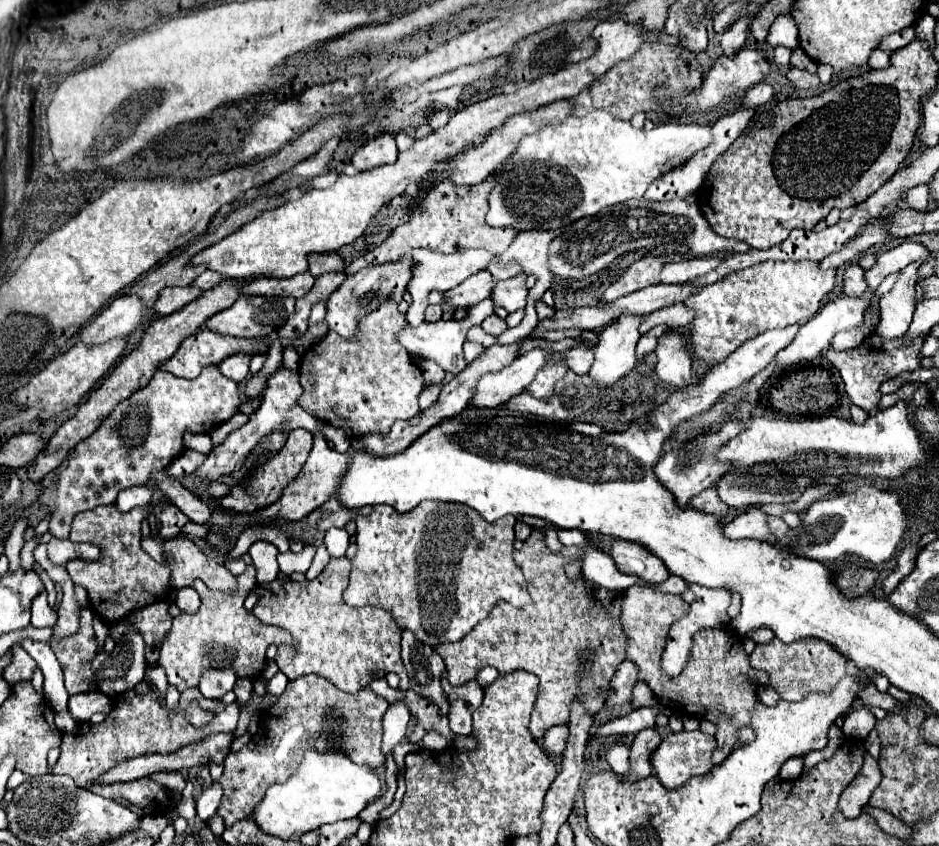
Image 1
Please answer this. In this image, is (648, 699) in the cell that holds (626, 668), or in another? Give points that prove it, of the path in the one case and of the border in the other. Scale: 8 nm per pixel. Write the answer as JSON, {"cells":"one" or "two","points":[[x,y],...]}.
{"cells":"two","points":[[631,702],[632,690],[633,687],[637,684],[638,680]]}

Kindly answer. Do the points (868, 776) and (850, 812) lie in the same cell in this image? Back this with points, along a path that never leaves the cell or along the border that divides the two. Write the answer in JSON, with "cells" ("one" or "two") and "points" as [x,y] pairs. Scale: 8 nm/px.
{"cells":"one","points":[[857,794]]}

